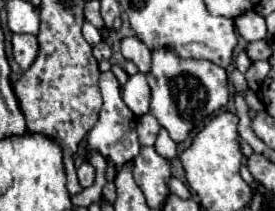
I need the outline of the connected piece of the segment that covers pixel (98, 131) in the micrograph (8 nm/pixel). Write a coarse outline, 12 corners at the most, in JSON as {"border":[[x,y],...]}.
{"border":[[112,72],[100,76],[100,118],[88,134],[120,170],[140,152],[136,122]]}

